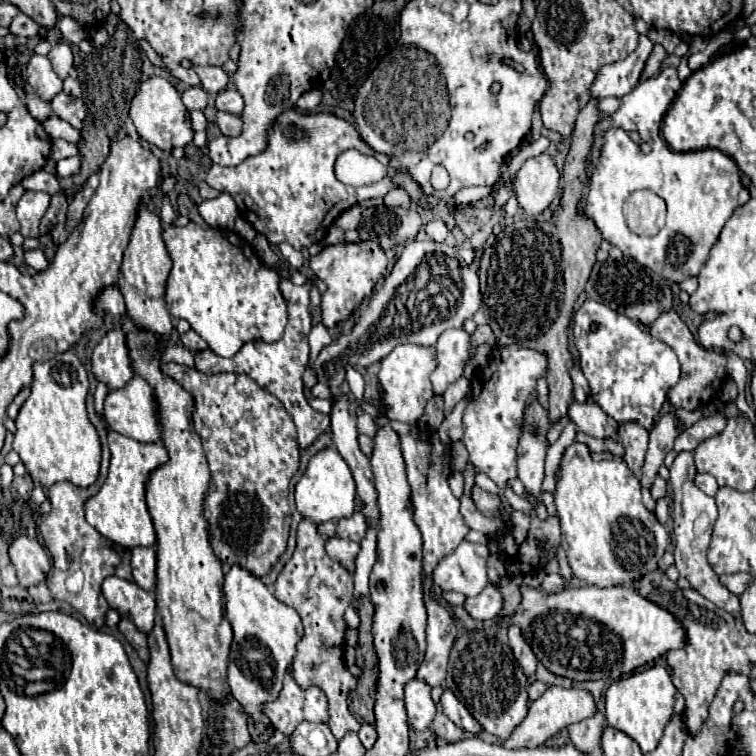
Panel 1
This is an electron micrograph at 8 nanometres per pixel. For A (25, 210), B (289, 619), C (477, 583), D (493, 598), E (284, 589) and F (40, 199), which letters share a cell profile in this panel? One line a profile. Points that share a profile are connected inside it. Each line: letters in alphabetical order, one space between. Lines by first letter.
A F
B
C
D
E

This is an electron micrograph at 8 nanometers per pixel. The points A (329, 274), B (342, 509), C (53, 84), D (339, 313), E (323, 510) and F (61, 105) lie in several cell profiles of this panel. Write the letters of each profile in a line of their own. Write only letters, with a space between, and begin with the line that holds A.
A D
B E
C
F

